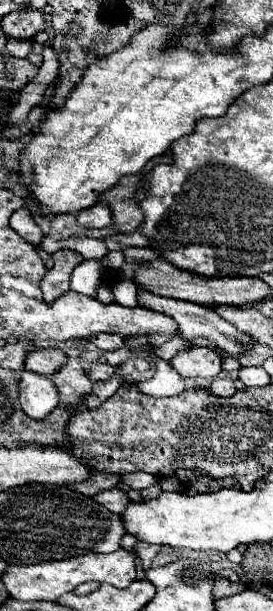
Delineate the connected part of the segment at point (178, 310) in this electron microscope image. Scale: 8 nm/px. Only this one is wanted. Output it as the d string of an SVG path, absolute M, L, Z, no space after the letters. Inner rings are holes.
M137 292L139 298L139 306L147 306L155 312L165 312L167 316L171 316L177 324L179 324L179 332L183 338L207 338L211 342L215 342L219 348L223 348L225 352L229 352L231 356L227 356L223 360L223 372L233 372L239 370L239 362L237 362L237 354L241 354L247 346L249 346L249 336L239 332L233 324L229 324L227 320L219 318L213 310L207 310L205 306L193 304L193 302L185 302L185 300L173 300L173 298L165 298L165 296L157 296L157 294L149 294L149 292Z

